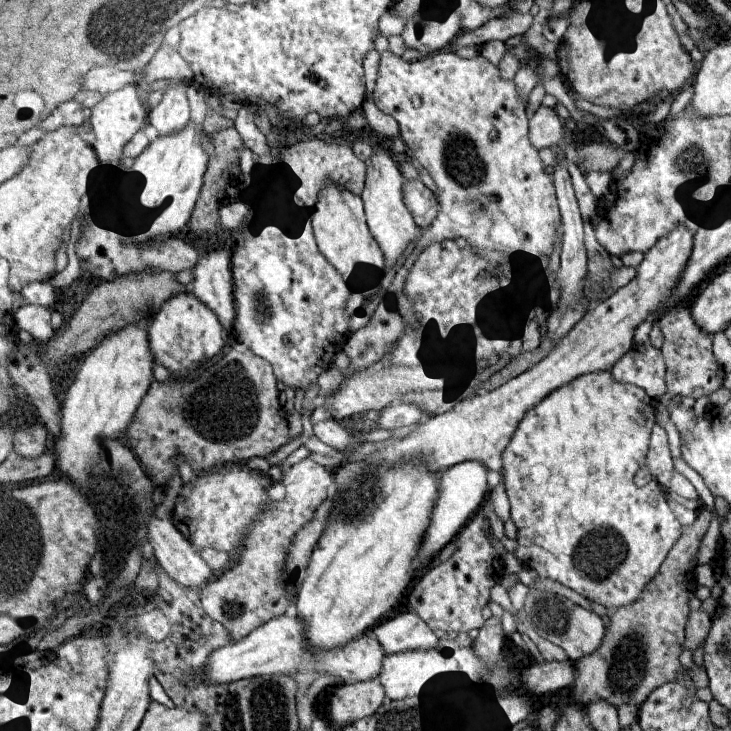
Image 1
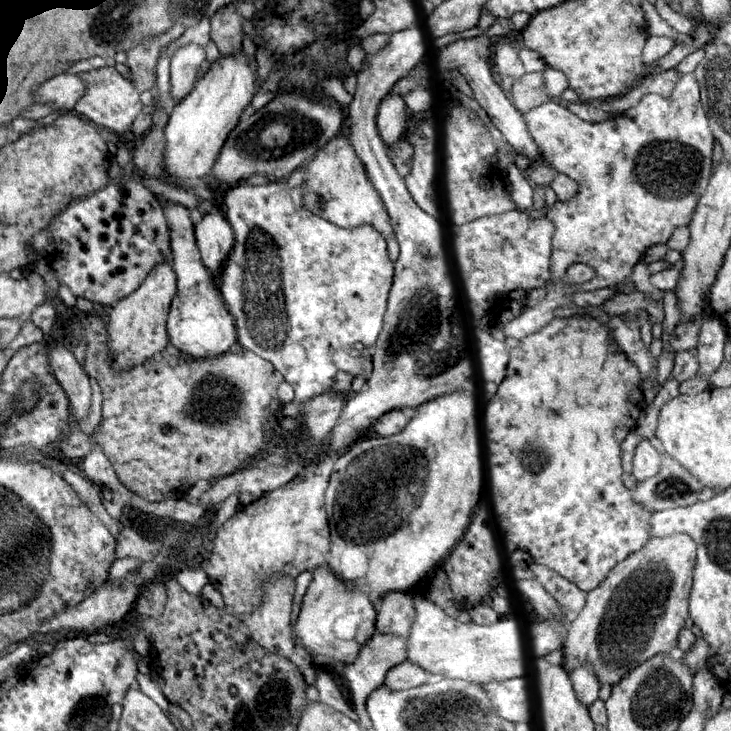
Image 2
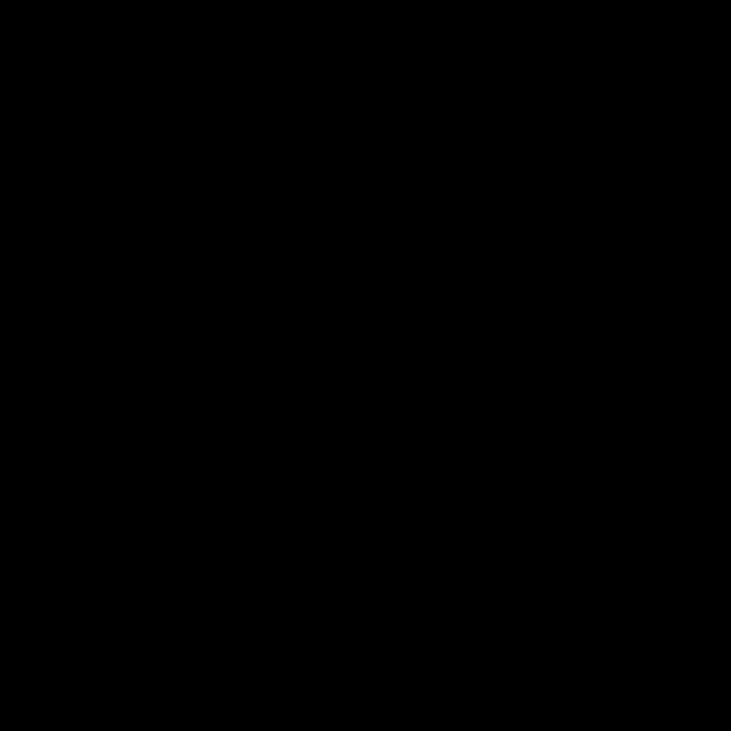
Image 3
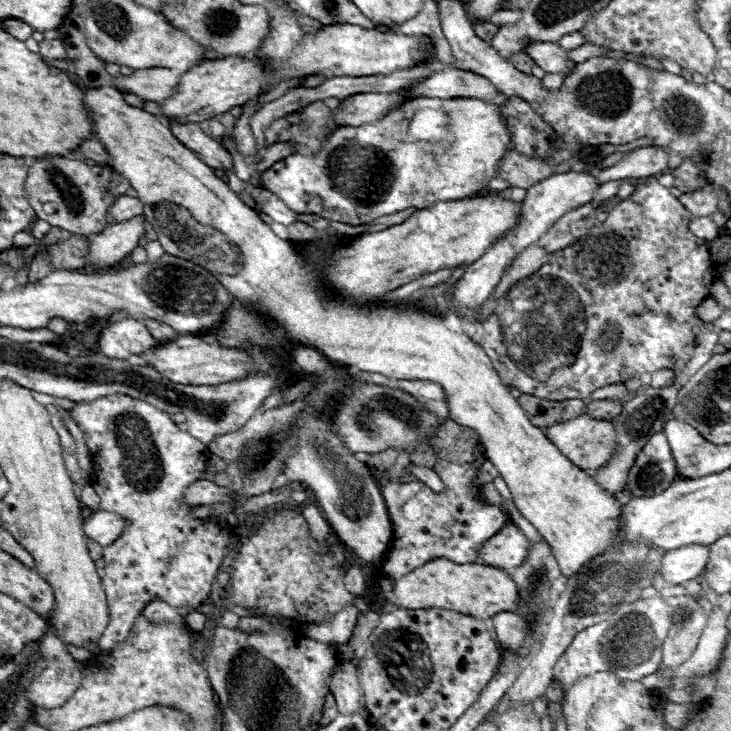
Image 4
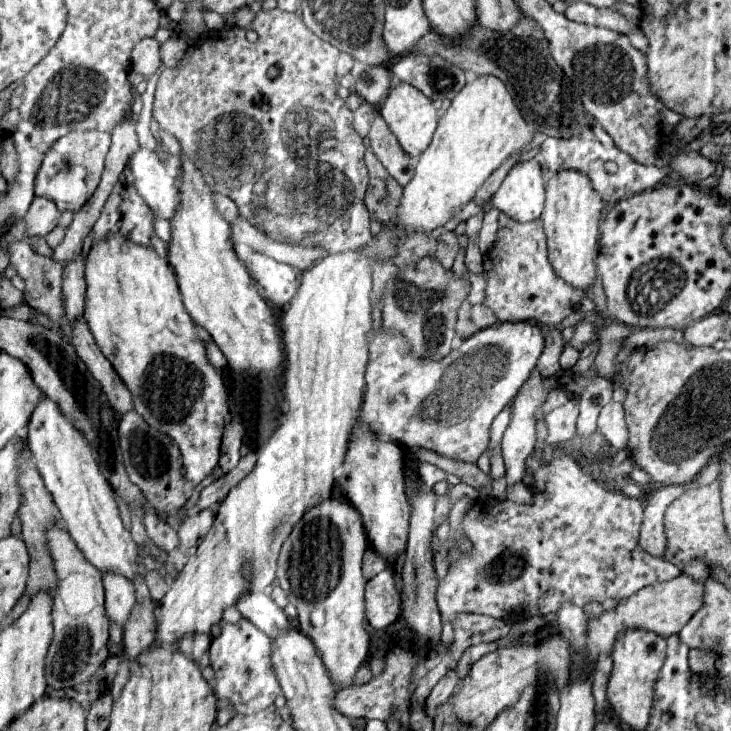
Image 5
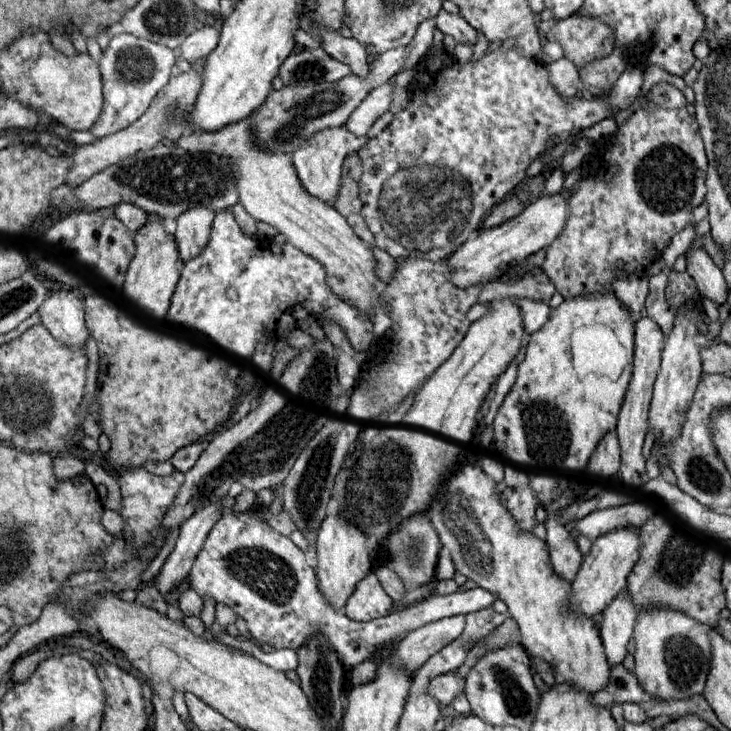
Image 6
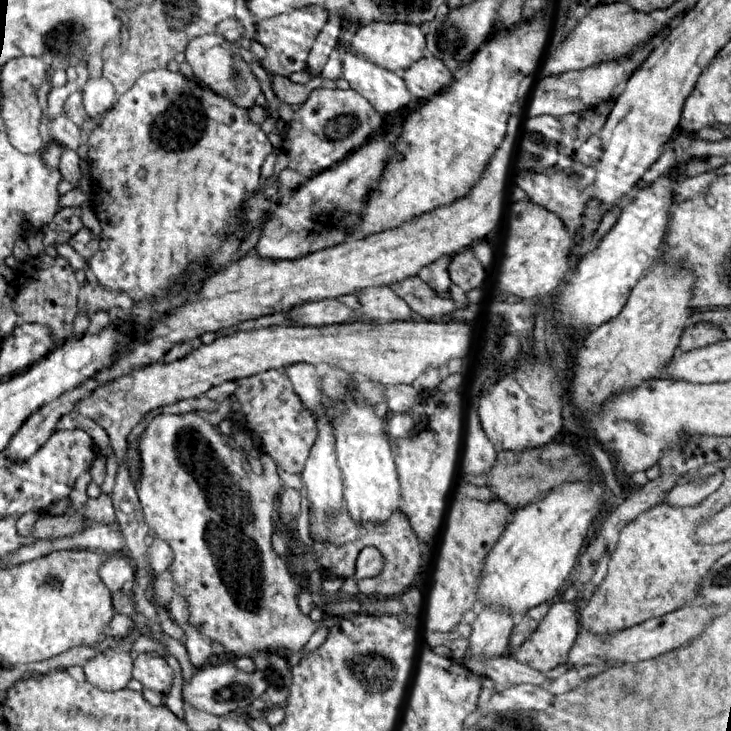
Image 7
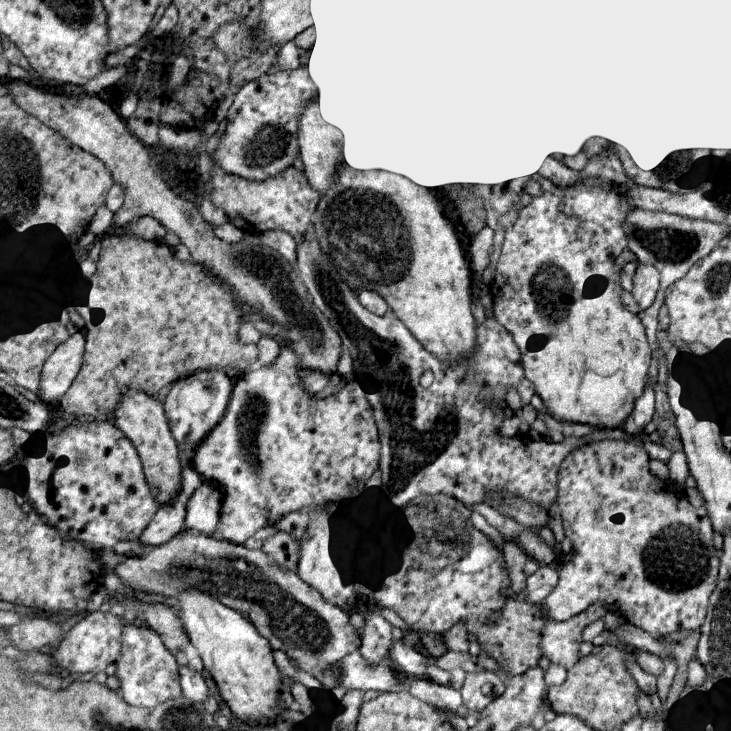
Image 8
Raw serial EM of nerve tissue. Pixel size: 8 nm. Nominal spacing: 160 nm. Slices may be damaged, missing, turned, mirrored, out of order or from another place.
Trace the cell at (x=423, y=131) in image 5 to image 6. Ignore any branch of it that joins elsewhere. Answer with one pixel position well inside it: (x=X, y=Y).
(x=317, y=163)

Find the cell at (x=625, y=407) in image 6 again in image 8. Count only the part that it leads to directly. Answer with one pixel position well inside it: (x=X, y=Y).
(x=645, y=279)

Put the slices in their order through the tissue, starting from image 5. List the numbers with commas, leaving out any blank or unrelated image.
5, 4, 6, 8, 2, 1, 7

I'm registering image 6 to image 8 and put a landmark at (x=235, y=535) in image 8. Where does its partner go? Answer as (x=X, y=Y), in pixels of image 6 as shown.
(x=226, y=214)

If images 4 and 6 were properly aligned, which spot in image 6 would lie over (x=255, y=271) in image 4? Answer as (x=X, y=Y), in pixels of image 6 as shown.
(x=446, y=477)

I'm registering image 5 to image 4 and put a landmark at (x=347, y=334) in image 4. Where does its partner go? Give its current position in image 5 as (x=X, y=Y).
(x=337, y=389)

